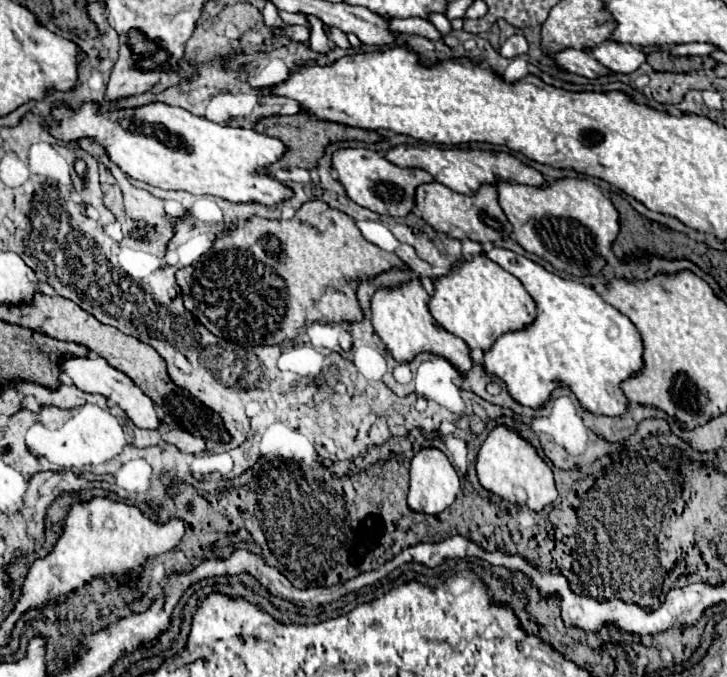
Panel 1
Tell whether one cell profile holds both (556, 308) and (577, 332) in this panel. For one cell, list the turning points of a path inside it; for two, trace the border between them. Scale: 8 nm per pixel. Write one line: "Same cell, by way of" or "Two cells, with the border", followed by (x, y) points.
Same cell, by way of (563, 331)

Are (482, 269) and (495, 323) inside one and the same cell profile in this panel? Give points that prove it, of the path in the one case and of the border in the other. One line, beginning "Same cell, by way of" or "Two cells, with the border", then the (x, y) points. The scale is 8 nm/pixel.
Same cell, by way of (497, 292)

